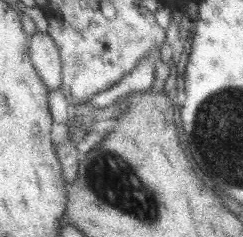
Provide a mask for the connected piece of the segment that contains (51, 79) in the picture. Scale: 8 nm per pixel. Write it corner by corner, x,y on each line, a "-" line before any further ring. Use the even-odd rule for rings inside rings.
35,32
31,35
30,55
42,80
48,85
49,91
61,90
63,65
61,51
54,38
46,32

